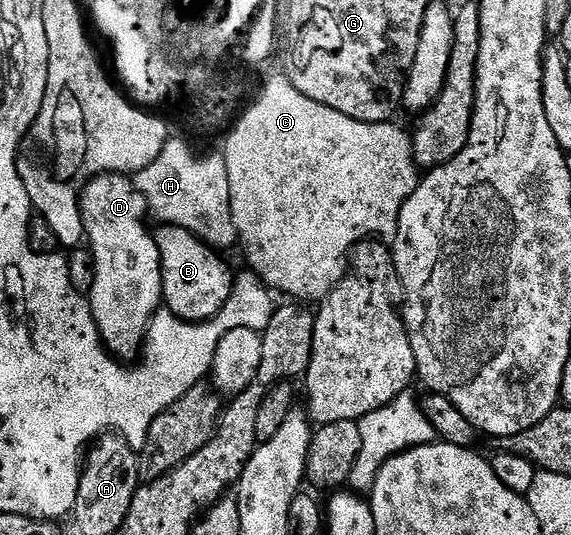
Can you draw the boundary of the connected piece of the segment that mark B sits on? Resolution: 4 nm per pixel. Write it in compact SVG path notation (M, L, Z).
M161 225L154 237L160 253L163 305L183 322L206 322L224 307L232 294L233 275L219 258L217 251L181 226Z

